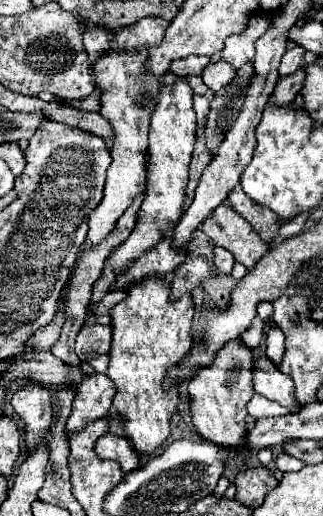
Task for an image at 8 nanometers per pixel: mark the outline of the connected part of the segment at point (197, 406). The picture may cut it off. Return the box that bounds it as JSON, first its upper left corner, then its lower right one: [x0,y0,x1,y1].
[190,340,254,466]

